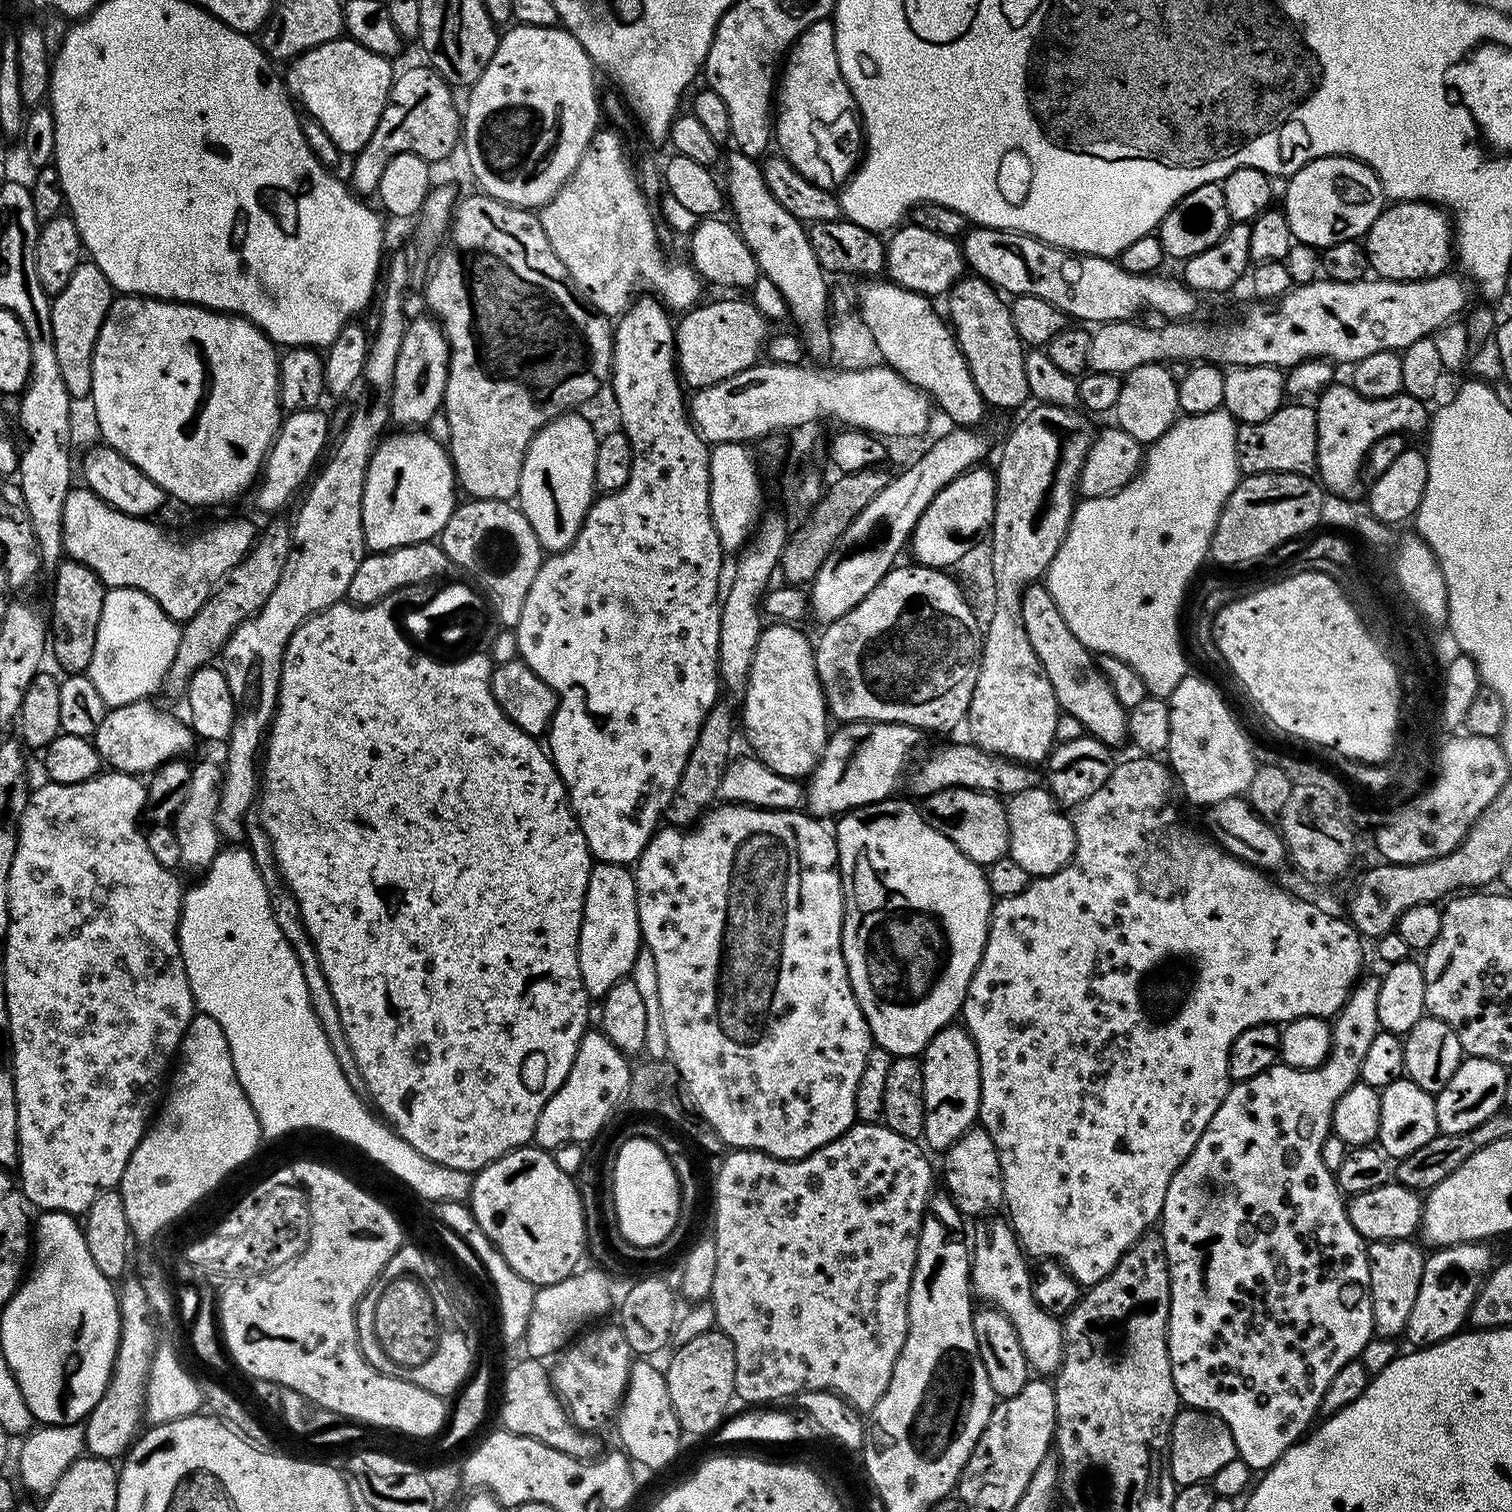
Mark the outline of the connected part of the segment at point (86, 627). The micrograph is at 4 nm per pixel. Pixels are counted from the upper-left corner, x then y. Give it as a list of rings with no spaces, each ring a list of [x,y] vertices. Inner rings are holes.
[[[71,558],[61,559],[55,565],[56,577],[52,580],[52,616],[50,612],[50,656],[57,660],[68,674],[87,673],[94,658],[94,642],[98,622],[102,618],[104,584],[82,562]]]

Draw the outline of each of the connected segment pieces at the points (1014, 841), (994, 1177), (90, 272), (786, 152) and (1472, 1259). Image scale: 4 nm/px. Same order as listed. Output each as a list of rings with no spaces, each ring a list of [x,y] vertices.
[[[1047,787],[1027,788],[1009,796],[1006,807],[1011,826],[1008,855],[1028,871],[1029,877],[1049,876],[1068,865],[1076,849],[1076,825]]]
[[[974,1126],[966,1134],[962,1134],[962,1138],[958,1138],[958,1142],[954,1142],[954,1146],[950,1146],[948,1151],[943,1153],[942,1160],[944,1160],[944,1188],[943,1191],[947,1195],[952,1197],[954,1206],[960,1211],[960,1215],[965,1218],[971,1218],[971,1216],[983,1217],[985,1214],[983,1212],[988,1212],[991,1208],[1000,1208],[1004,1203],[1004,1183],[1002,1182],[1002,1166],[998,1162],[998,1150],[994,1146],[994,1138],[990,1138],[990,1134],[983,1128],[983,1126]]]
[[[91,262],[80,263],[74,274],[70,274],[70,282],[66,282],[59,294],[51,297],[50,322],[54,334],[54,354],[58,354],[58,370],[62,370],[62,382],[66,382],[66,390],[73,401],[87,401],[91,397],[94,346],[113,299],[111,282]]]
[[[828,18],[814,22],[797,38],[787,53],[786,63],[782,68],[782,83],[778,88],[778,111],[774,116],[774,136],[783,150],[781,150],[783,157],[802,177],[820,188],[837,189],[854,172],[850,166],[854,148],[856,148],[856,144],[850,144],[852,142],[850,138],[854,138],[854,132],[850,128],[854,124],[852,124],[852,120],[848,120],[850,118],[848,116],[848,108],[850,108],[848,99],[852,94],[846,94],[847,89],[848,84],[844,81],[836,53],[836,25]]]
[[[1484,1242],[1474,1244],[1455,1244],[1449,1248],[1429,1251],[1424,1258],[1422,1286],[1418,1286],[1418,1299],[1414,1302],[1410,1318],[1402,1333],[1409,1345],[1416,1348],[1429,1348],[1431,1344],[1442,1342],[1455,1336],[1465,1327],[1468,1311],[1480,1289],[1480,1283],[1486,1279],[1494,1267],[1492,1252]]]

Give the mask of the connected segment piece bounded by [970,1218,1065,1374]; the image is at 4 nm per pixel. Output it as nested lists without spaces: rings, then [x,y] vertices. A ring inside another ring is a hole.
[[[1001,1218],[1001,1220],[988,1220],[985,1219],[983,1222],[985,1224],[980,1224],[976,1228],[976,1245],[973,1243],[970,1248],[970,1255],[972,1258],[972,1286],[975,1292],[975,1295],[977,1297],[980,1296],[982,1299],[984,1299],[983,1303],[985,1305],[991,1306],[992,1308],[1004,1312],[1005,1315],[1009,1317],[1009,1319],[1012,1320],[1012,1324],[1014,1326],[1014,1330],[1017,1331],[1017,1336],[1018,1336],[1018,1342],[1021,1343],[1022,1350],[1025,1352],[1025,1357],[1028,1359],[1029,1365],[1033,1369],[1036,1368],[1038,1371],[1037,1373],[1040,1374],[1052,1374],[1055,1373],[1056,1369],[1059,1368],[1061,1360],[1064,1359],[1064,1329],[1062,1327],[1061,1321],[1057,1319],[1055,1315],[1052,1315],[1052,1313],[1046,1311],[1042,1306],[1038,1304],[1038,1302],[1035,1300],[1035,1294],[1033,1292],[1033,1269],[1029,1266],[1028,1268],[1028,1263],[1030,1263],[1029,1257],[1026,1255],[1025,1251],[1023,1248],[1020,1246],[1019,1240],[1016,1238],[1016,1233],[1012,1231],[1012,1225],[1009,1223],[1007,1219]]]

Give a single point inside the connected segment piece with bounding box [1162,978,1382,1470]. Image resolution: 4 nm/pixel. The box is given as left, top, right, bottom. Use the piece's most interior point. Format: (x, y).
(1269, 1284)

